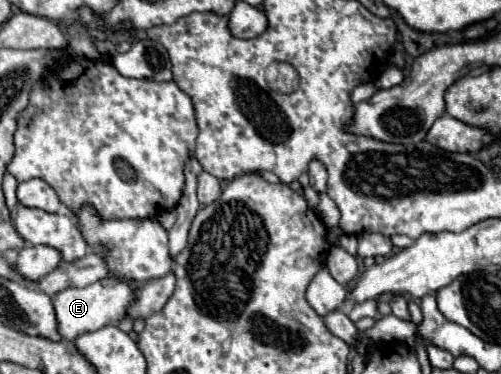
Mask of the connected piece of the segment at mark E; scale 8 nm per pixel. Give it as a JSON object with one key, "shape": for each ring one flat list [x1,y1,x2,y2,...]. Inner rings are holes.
{"shape":[[103,278,85,288,67,288,59,292,53,300,57,312,57,326,59,334,67,340,75,340,79,334,99,330,107,324,115,324,129,314,129,306,135,302,137,286,127,280,119,278]]}

